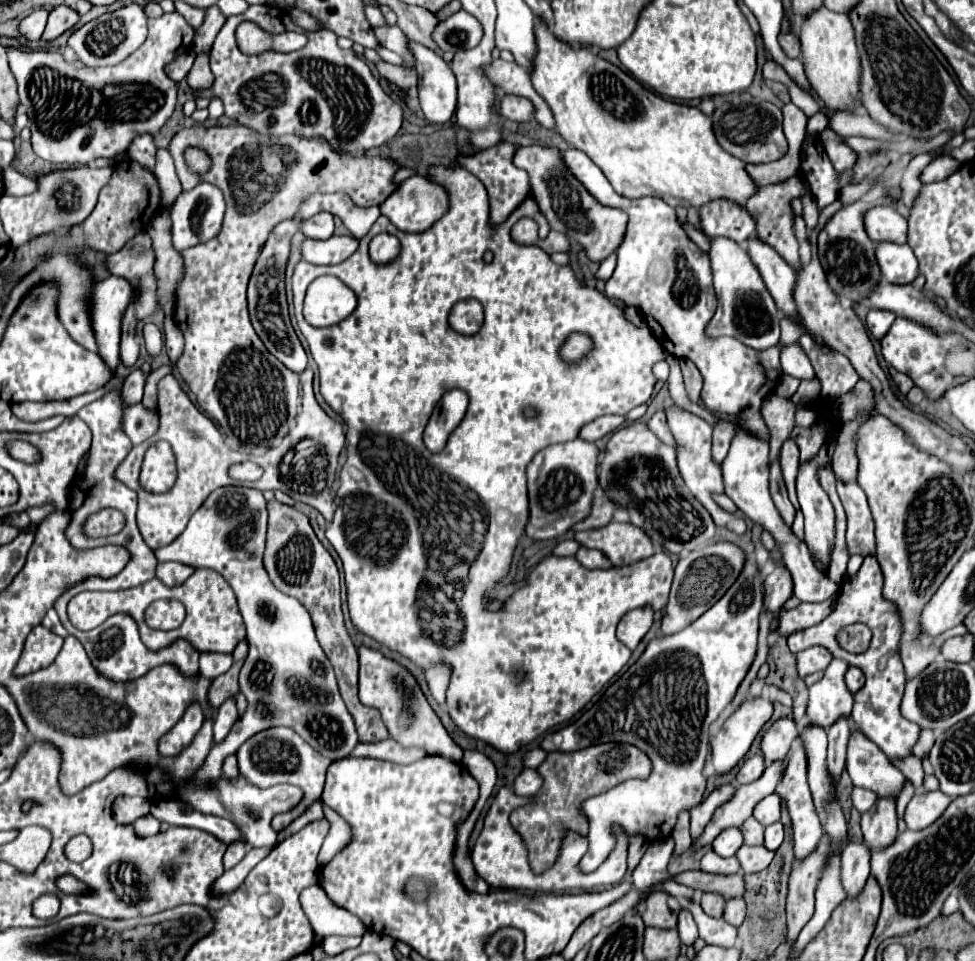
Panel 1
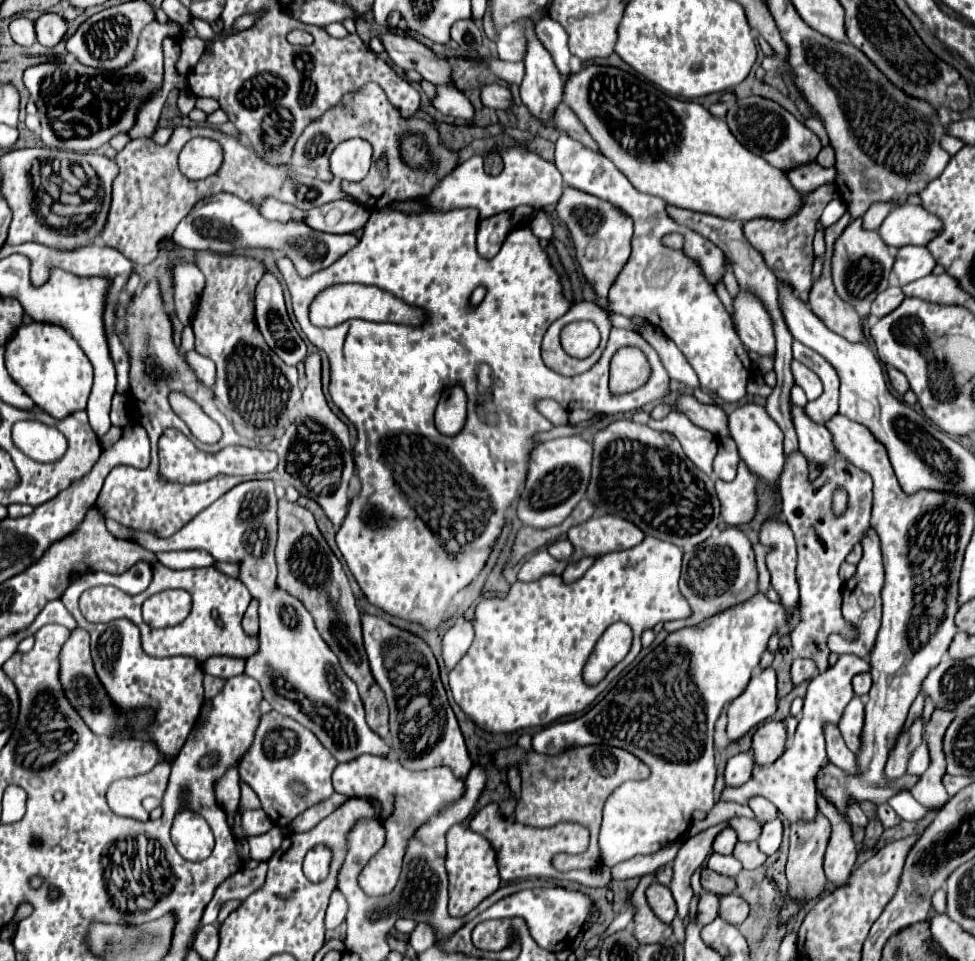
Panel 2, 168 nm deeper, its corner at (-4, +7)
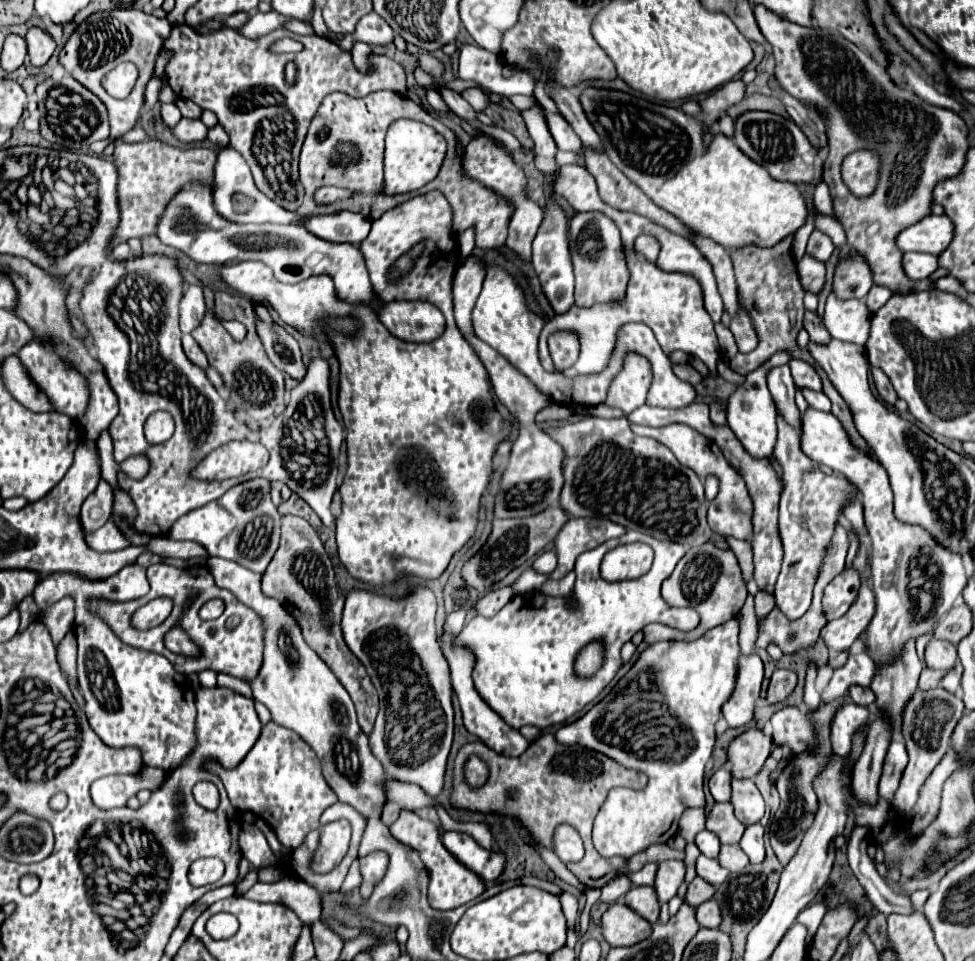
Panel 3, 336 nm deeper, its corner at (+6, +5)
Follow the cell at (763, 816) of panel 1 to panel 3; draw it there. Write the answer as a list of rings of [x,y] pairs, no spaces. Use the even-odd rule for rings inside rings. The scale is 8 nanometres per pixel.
[[[732,780],[732,806],[736,818],[750,826],[764,816],[764,800],[752,780]]]

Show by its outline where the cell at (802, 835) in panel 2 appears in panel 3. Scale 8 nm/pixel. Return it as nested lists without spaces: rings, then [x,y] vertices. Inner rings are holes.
[[[842,700],[838,702],[832,702],[832,704],[822,704],[818,712],[814,712],[812,718],[812,724],[816,726],[816,732],[820,736],[820,748],[818,748],[818,754],[816,756],[804,756],[804,754],[798,754],[794,756],[794,760],[790,760],[790,764],[786,766],[786,770],[780,774],[780,780],[778,780],[778,792],[780,792],[780,808],[778,812],[774,814],[772,818],[772,824],[770,824],[770,844],[772,844],[772,850],[774,854],[778,856],[778,860],[782,864],[790,862],[794,852],[798,850],[806,830],[810,828],[812,820],[814,820],[814,812],[816,812],[816,794],[812,790],[812,780],[816,778],[816,774],[822,770],[822,764],[826,760],[826,756],[832,752],[830,748],[830,720],[836,712],[836,708],[842,704]]]

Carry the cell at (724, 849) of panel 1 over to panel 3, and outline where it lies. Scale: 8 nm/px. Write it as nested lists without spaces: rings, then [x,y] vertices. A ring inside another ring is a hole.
[[[702,830],[698,832],[696,836],[696,846],[700,848],[700,852],[708,858],[716,858],[718,852],[720,852],[720,842],[718,842],[718,836],[714,832],[708,832],[708,830]]]

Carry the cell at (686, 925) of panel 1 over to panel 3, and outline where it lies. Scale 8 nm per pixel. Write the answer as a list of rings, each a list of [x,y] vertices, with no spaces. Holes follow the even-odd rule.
[[[666,860],[658,864],[654,888],[662,904],[670,902],[678,894],[678,888],[684,882],[684,874],[686,874],[684,860]]]

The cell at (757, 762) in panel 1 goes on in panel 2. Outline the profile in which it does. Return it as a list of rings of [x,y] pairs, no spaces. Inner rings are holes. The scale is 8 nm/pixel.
[[[744,752],[744,754],[738,754],[738,756],[730,758],[728,764],[726,764],[726,770],[724,770],[726,786],[730,786],[730,788],[742,786],[750,778],[752,768],[754,768],[752,752]]]

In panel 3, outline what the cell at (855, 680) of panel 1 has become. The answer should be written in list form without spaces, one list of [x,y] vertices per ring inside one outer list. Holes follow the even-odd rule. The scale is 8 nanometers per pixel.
[[[852,686],[848,688],[848,698],[854,702],[854,704],[860,704],[860,706],[870,706],[874,702],[874,692],[870,688],[862,688],[862,686]]]

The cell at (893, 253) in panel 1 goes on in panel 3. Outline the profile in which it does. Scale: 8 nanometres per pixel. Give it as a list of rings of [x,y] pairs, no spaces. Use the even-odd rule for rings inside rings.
[[[904,252],[902,268],[910,280],[924,280],[938,268],[938,256],[920,254],[920,252]]]

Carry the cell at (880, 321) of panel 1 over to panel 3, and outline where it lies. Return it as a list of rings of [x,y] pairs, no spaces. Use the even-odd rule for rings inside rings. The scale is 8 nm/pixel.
[[[872,286],[872,290],[866,296],[866,306],[870,308],[870,312],[878,312],[878,308],[882,308],[888,300],[890,300],[892,292],[884,286]]]

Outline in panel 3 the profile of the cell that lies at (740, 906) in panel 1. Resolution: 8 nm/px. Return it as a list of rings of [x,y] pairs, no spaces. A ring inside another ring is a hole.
[[[712,898],[712,900],[706,900],[704,904],[700,904],[696,908],[696,918],[698,918],[698,924],[700,926],[718,928],[720,926],[720,920],[722,920],[722,912],[718,908],[718,902]]]

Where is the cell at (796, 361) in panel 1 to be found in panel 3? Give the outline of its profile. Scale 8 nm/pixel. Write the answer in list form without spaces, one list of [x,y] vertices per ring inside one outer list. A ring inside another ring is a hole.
[[[800,388],[800,392],[804,394],[806,402],[808,402],[812,408],[830,412],[830,400],[828,400],[828,396],[826,396],[824,392],[814,392],[814,390],[810,390],[810,388]]]

